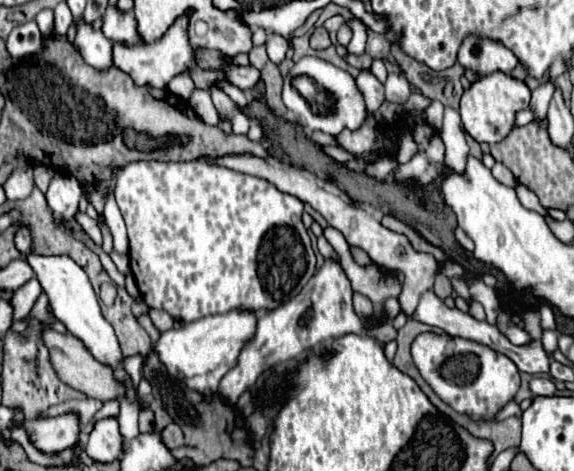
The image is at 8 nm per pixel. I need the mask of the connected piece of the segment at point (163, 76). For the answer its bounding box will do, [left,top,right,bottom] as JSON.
[113,18,193,88]

